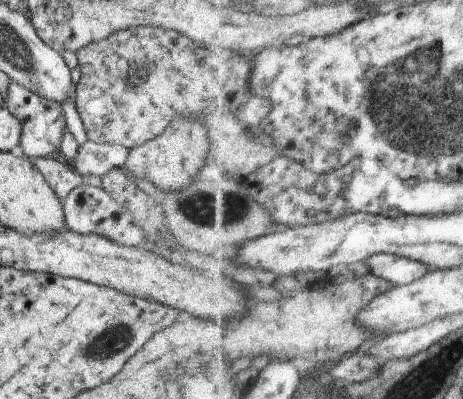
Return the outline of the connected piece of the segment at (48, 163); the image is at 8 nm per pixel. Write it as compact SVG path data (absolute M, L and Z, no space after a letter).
M57 155L29 160L39 169L43 178L62 202L76 186L83 184L83 177L71 168L67 160Z

